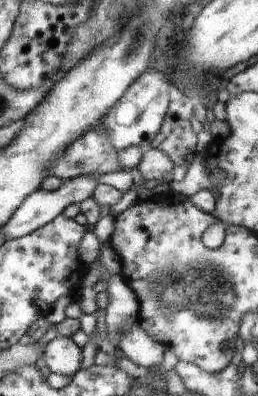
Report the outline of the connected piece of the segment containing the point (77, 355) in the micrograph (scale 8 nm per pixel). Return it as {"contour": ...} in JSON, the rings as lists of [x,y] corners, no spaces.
{"contour":[[[58,336],[50,341],[41,364],[48,367],[55,375],[68,378],[81,369],[83,349],[71,338]]]}

